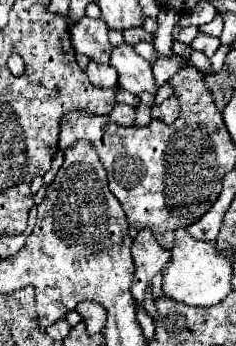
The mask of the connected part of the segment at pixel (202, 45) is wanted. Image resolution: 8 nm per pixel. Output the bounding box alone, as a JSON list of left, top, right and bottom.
[190,33,220,57]

